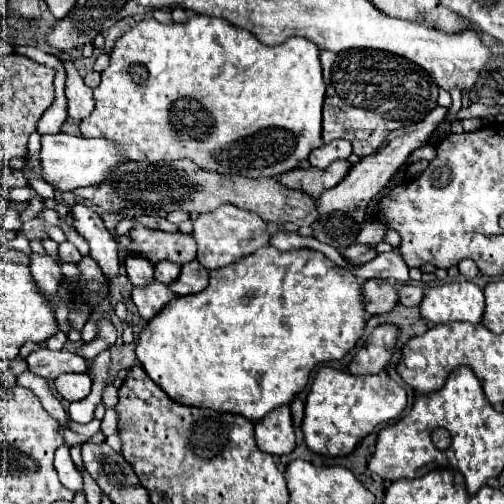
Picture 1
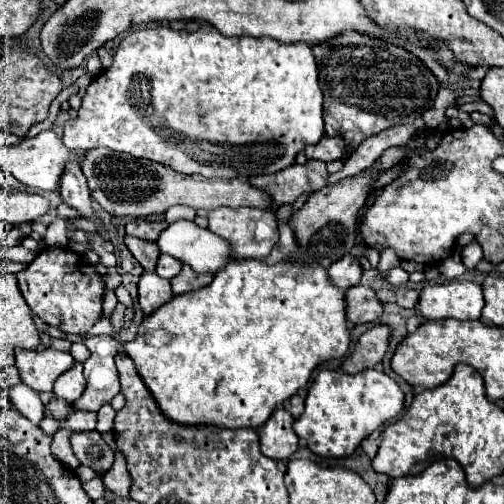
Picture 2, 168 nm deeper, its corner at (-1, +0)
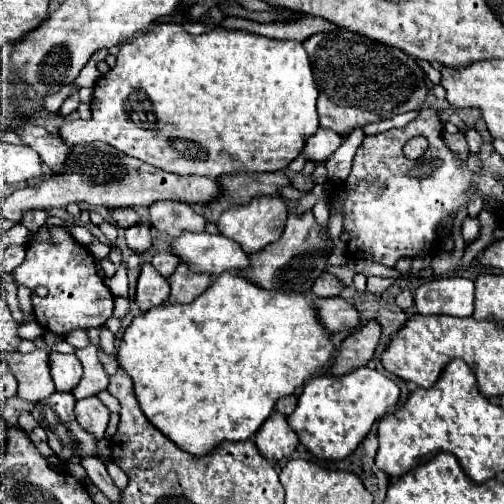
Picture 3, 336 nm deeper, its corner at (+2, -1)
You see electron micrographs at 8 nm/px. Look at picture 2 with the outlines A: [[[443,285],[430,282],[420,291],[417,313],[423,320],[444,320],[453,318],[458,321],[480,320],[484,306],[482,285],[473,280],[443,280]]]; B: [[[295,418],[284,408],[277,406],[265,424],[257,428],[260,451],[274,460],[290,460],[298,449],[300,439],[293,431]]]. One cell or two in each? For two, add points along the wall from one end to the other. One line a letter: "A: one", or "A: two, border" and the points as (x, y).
A: one
B: one

